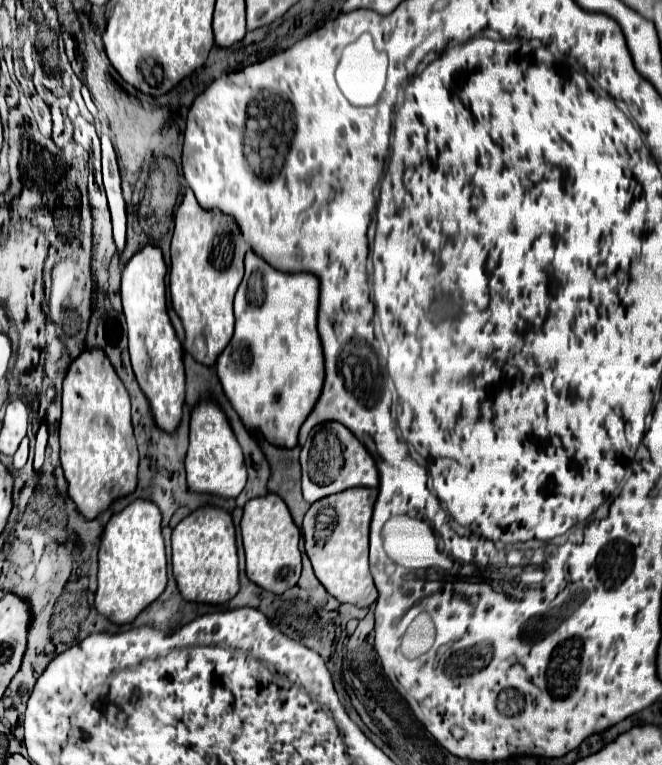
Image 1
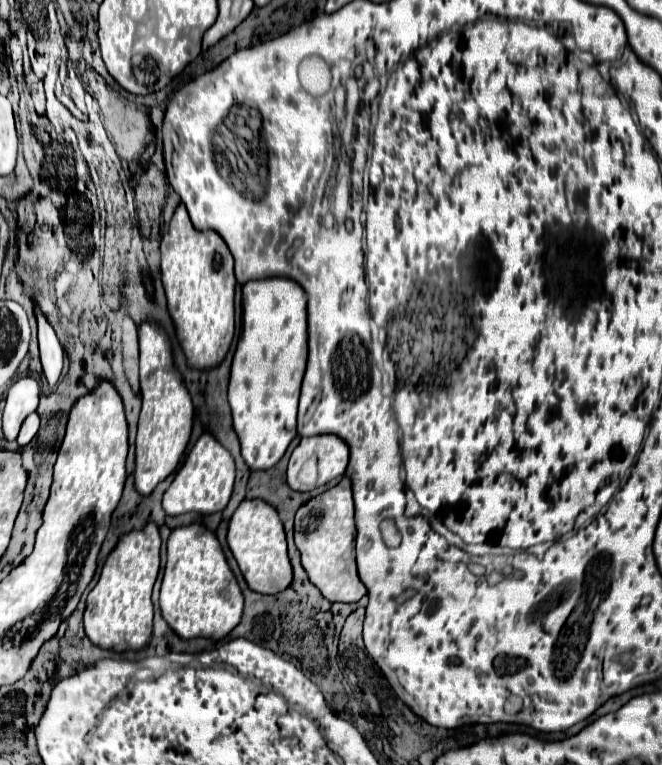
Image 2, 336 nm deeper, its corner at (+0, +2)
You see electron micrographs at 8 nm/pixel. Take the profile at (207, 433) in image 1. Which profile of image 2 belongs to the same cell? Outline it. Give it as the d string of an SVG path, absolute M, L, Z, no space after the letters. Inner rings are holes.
M204 433L192 447L184 467L178 471L172 485L164 493L162 507L168 515L182 515L188 511L206 513L206 515L218 513L218 511L224 511L224 507L228 505L232 487L234 487L234 459L232 459L232 455L210 433Z

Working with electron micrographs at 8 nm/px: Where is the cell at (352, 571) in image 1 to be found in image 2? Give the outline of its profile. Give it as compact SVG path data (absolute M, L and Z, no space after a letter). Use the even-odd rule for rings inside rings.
M342 477L342 481L316 497L316 507L322 517L314 531L300 537L296 531L296 547L302 553L302 567L306 569L310 581L320 589L320 593L330 601L356 603L368 591L358 577L356 569L356 525L354 525L354 499L352 499L352 481Z

